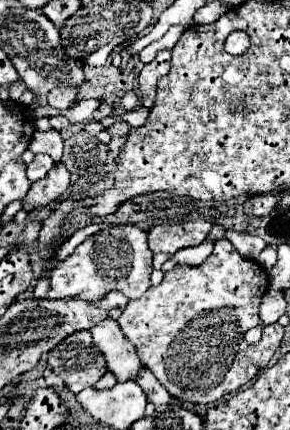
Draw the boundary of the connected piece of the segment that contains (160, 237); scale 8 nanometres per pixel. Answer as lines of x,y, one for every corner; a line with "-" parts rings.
205,219
179,223
179,225
153,225
147,231
147,243
153,253
173,255
183,247
203,243
209,229
211,229
211,221

